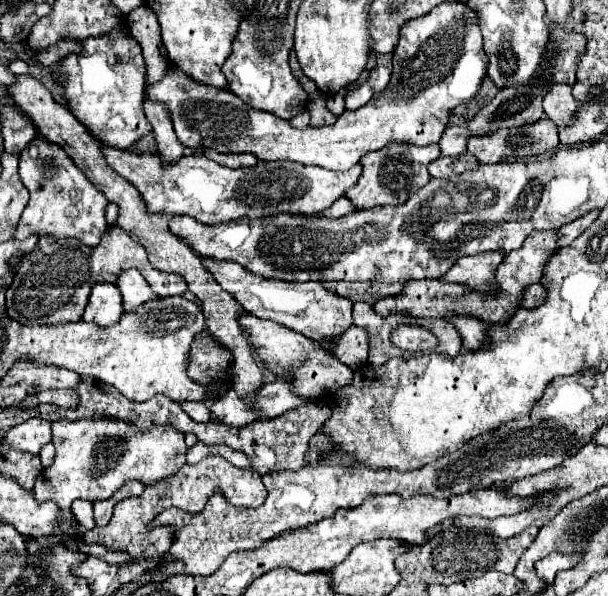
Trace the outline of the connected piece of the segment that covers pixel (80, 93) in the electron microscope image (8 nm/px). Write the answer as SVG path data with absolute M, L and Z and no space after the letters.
M120 24L118 30L100 34L98 38L86 40L86 52L72 54L62 60L60 70L64 72L64 98L72 114L112 148L130 148L152 132L150 122L144 116L144 86L146 66L140 44L132 38L130 30Z

